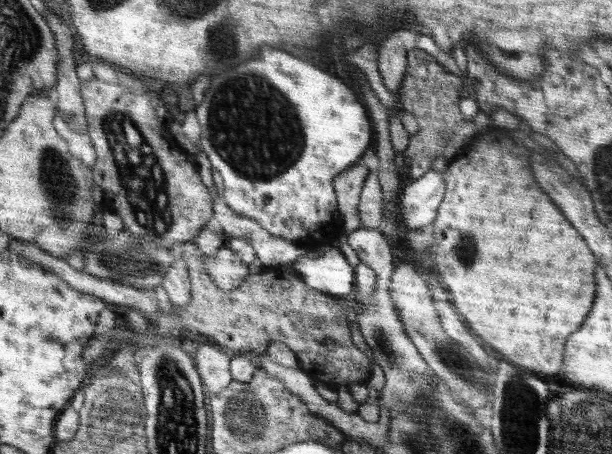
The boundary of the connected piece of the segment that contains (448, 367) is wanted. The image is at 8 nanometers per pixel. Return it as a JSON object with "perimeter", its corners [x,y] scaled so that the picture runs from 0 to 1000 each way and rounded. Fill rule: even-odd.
{"perimeter":[[[657,579],[642,593],[634,637],[637,637],[637,663],[647,674],[650,703],[663,738],[670,742],[690,791],[696,795],[716,837],[725,839],[725,848],[752,872],[763,901],[788,901],[804,892],[804,859],[792,850],[796,822],[781,804],[779,791],[775,791],[766,773],[725,731],[691,608],[681,601],[673,581]]]}

